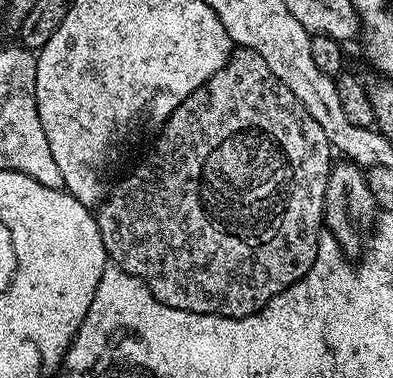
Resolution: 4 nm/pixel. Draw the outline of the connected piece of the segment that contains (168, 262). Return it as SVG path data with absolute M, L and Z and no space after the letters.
M240 51L234 56L231 56L222 71L215 73L206 84L195 89L179 107L171 110L166 120L168 120L168 123L165 129L161 131L160 138L156 141L155 153L150 154L148 161L142 162L113 193L111 190L111 192L105 196L102 204L99 206L98 212L95 214L96 226L102 235L102 243L104 244L104 252L107 260L122 271L126 271L135 277L141 277L148 285L148 288L151 289L152 294L162 303L166 303L170 307L181 309L182 311L190 311L191 313L206 313L209 317L248 317L252 313L263 309L264 306L267 305L268 302L273 301L279 293L283 293L285 289L289 289L291 285L295 285L296 282L301 281L307 273L313 272L312 264L315 261L316 249L319 246L319 235L322 228L322 218L324 216L324 187L327 185L329 172L334 165L334 162L332 162L334 148L332 144L327 141L325 132L322 131L318 123L311 118L310 112L306 111L306 107L271 73L270 68L268 68L262 58L257 57L254 52L249 51Z

